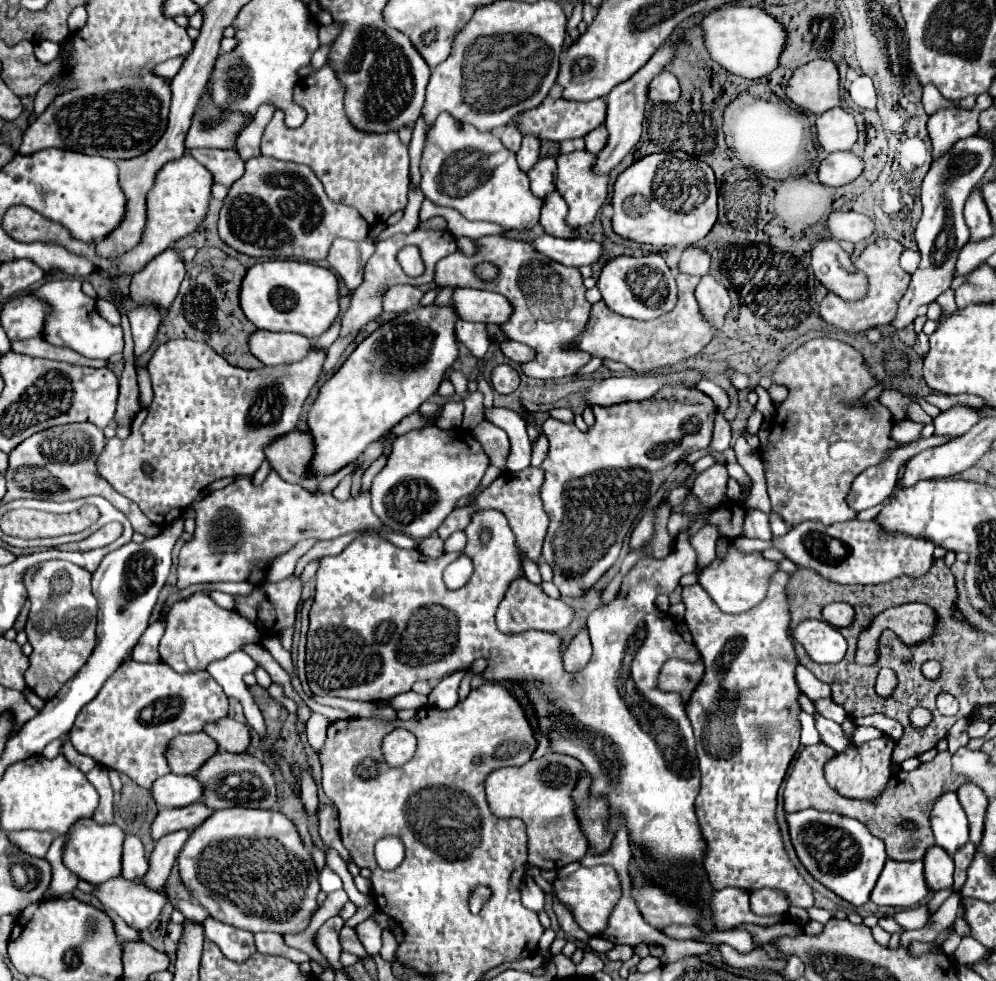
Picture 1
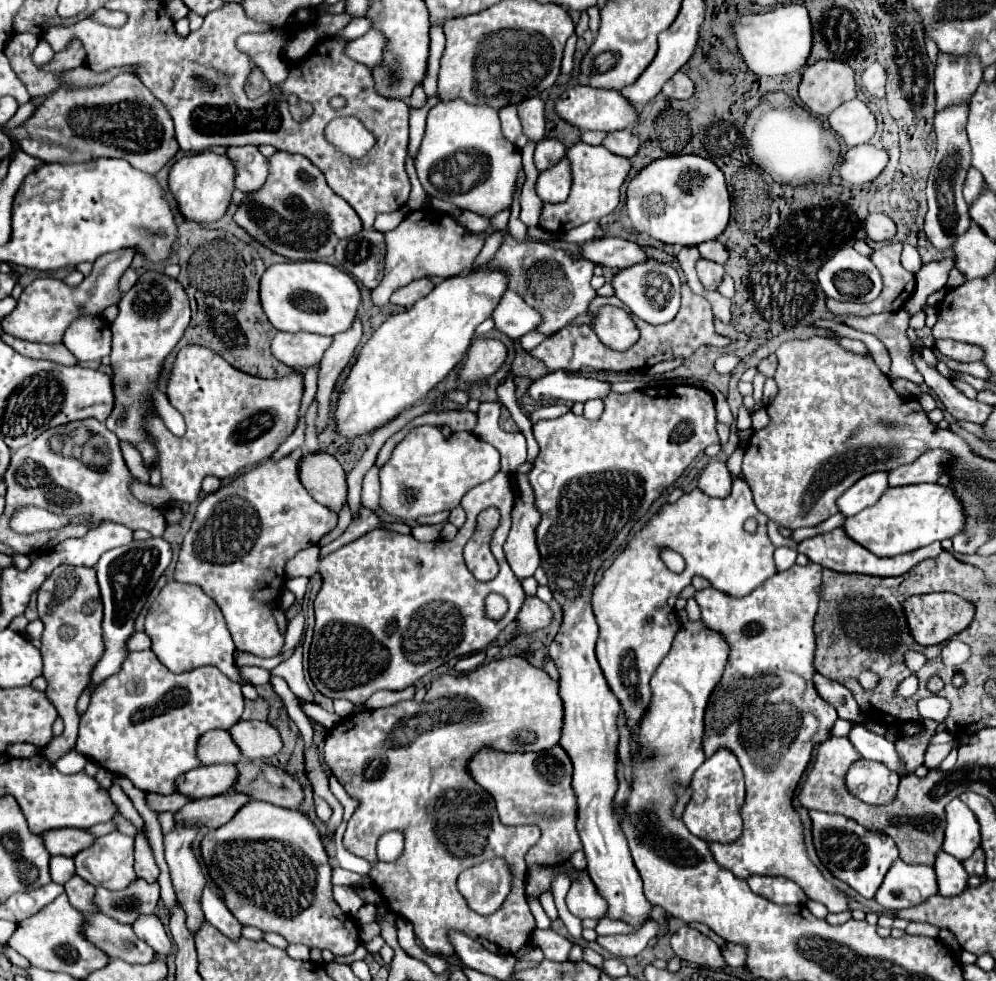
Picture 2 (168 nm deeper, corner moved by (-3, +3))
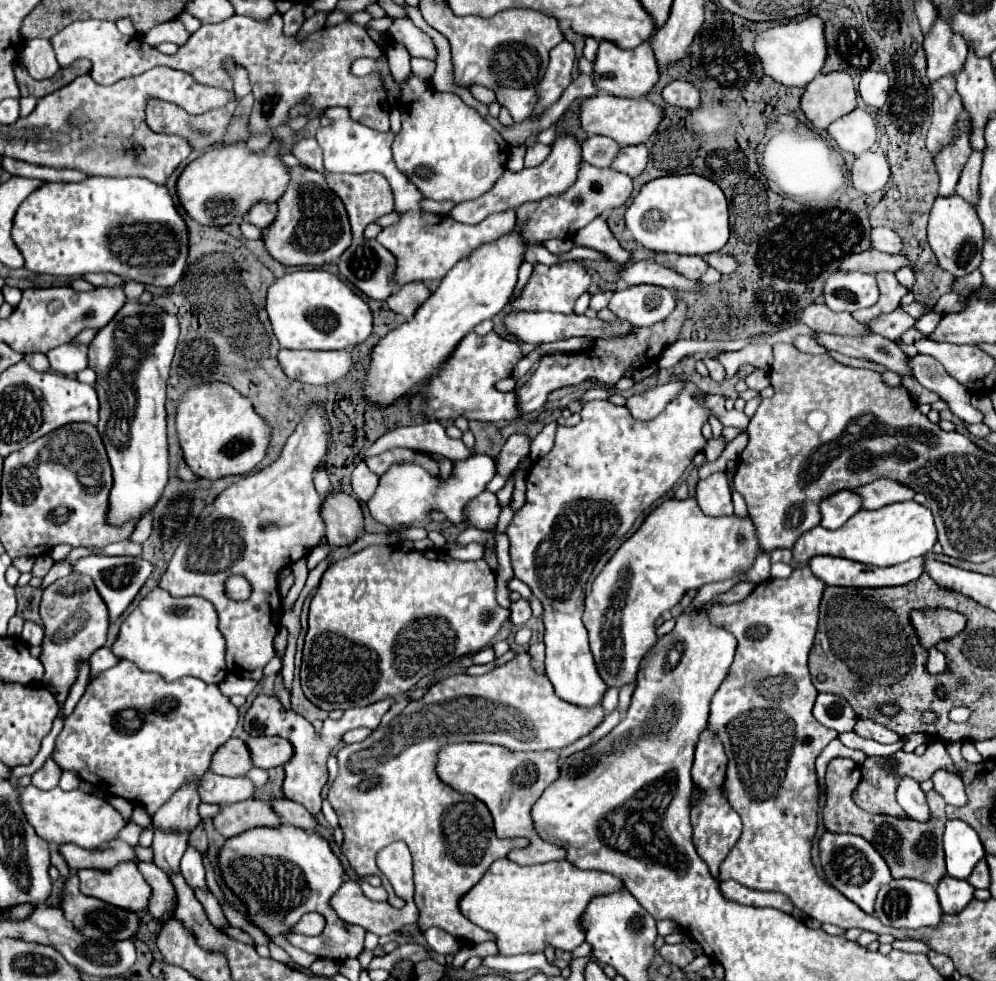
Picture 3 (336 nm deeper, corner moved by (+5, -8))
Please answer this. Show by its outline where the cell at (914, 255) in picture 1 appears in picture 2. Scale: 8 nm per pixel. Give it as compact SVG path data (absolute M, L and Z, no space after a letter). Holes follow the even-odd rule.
M903 244L903 256L901 256L901 262L903 262L903 268L907 268L907 270L913 272L913 274L921 268L919 252L917 252L913 246L907 246L907 244Z

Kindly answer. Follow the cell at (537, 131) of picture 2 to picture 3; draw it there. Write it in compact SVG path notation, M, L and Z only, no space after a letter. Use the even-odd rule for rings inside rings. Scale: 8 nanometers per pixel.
M501 87L501 91L497 93L497 101L503 107L509 109L515 123L525 121L527 117L531 117L531 113L537 107L534 87L523 87L523 89L505 89L505 87Z

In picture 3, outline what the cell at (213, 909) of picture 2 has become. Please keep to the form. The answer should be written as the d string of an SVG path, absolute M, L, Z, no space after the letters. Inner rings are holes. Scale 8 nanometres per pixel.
M191 845L187 847L187 853L183 853L181 873L183 873L187 885L189 885L193 891L197 891L197 889L207 889L207 883L205 883L205 867L203 867L201 853L195 851Z

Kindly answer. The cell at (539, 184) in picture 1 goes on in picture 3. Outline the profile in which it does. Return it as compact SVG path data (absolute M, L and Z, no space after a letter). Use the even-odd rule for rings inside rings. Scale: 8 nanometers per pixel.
M533 145L527 149L527 155L525 155L525 167L535 167L539 163L543 163L547 159L547 155L551 153L551 147L549 145Z

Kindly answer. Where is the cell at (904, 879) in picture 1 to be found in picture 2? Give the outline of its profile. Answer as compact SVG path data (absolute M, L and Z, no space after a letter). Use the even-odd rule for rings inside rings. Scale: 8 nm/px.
M901 858L887 872L875 900L889 910L911 908L937 894L937 876L933 866L905 864Z

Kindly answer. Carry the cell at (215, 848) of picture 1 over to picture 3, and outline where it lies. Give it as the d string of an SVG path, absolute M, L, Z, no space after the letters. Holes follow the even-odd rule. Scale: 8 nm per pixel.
M291 825L253 827L229 837L223 845L217 855L221 877L233 895L245 903L247 919L267 937L283 935L293 947L333 961L345 961L361 953L365 929L353 925L353 933L349 933L347 923L339 921L329 907L331 893L343 883L343 867L323 837ZM309 911L325 917L325 929L317 937L291 931L303 913Z

